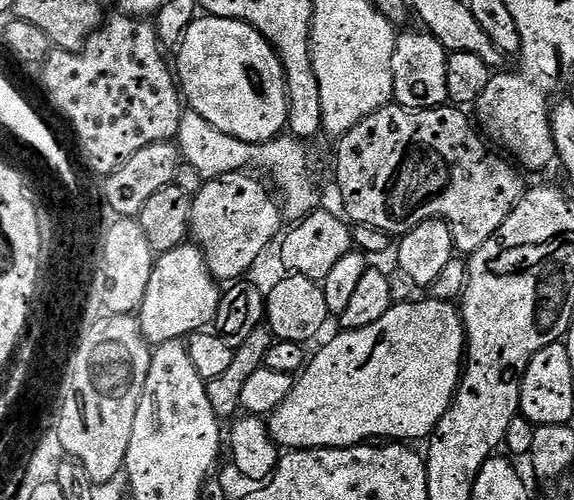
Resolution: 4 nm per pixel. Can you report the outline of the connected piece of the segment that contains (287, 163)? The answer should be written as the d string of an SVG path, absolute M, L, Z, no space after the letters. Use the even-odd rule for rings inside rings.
M185 112L182 116L178 149L185 163L194 168L205 180L218 178L221 174L235 174L251 168L253 171L265 170L276 181L278 189L284 193L282 210L292 220L299 220L311 214L321 205L320 194L312 183L312 174L308 171L308 154L304 151L305 143L291 136L281 136L271 142L243 142L234 136L226 136L226 132L218 132L202 116Z

